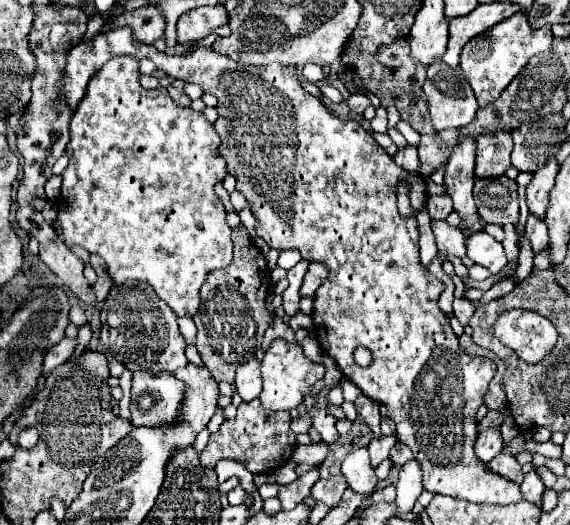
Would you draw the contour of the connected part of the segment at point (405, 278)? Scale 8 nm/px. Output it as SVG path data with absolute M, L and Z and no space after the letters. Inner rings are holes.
M131 29L101 33L91 41L81 41L69 51L65 73L59 81L59 93L71 111L75 111L83 99L91 77L109 61L109 57L117 55L131 55L135 59L147 57L157 69L165 71L165 75L197 83L205 93L213 93L219 99L219 119L215 129L221 137L219 153L227 161L229 173L237 179L237 191L231 193L233 207L241 211L247 207L247 201L251 203L251 211L257 217L257 235L271 249L283 251L295 247L307 261L323 263L327 259L331 275L327 275L325 283L315 291L313 299L317 341L323 351L335 359L349 381L353 381L367 397L387 407L387 415L397 425L399 441L415 453L415 459L421 465L423 487L431 493L449 495L469 503L507 505L521 501L519 487L511 485L511 481L503 481L503 477L495 477L495 473L487 473L485 465L479 463L473 451L477 439L475 413L483 405L483 393L487 393L487 385L495 375L495 363L483 357L471 357L459 349L457 335L437 305L445 285L433 277L419 259L417 219L401 217L397 211L395 181L409 183L409 199L415 211L425 205L427 193L421 175L397 167L393 157L389 157L357 121L341 121L329 113L317 97L305 93L297 81L297 69L281 69L281 65L267 65L267 69L255 69L253 65L243 67L207 47L199 47L187 55L167 55L159 53L153 45L139 45L131 37ZM357 345L365 345L373 353L373 361L365 369L353 361Z

